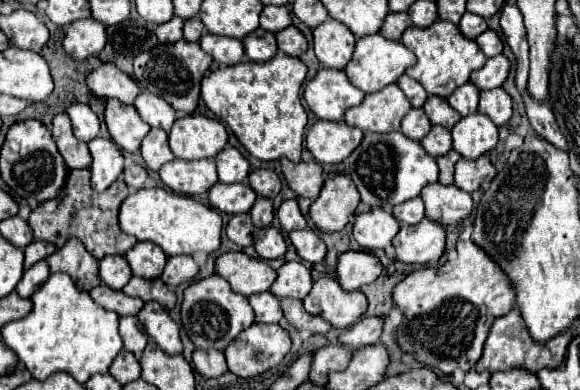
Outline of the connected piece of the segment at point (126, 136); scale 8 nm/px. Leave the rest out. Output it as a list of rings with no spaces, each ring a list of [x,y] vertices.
[[[107,100],[105,104],[105,124],[111,134],[111,140],[127,152],[137,152],[141,140],[151,130],[135,110],[135,106],[121,104],[119,100]]]

